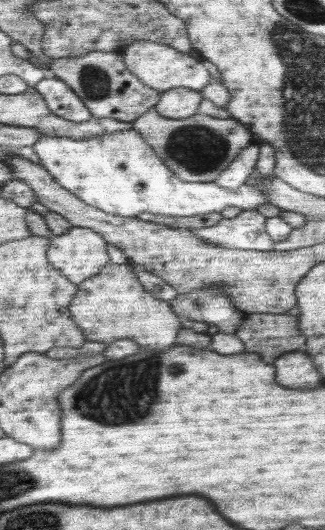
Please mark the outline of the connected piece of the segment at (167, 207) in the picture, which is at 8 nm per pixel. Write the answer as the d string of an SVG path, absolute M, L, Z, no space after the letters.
M133 128L90 139L41 137L33 145L33 149L43 168L58 181L58 185L62 185L62 189L68 189L72 195L88 206L122 217L136 218L138 213L142 212L190 217L221 212L228 206L236 206L242 210L256 210L262 205L270 205L265 193L258 186L250 186L250 182L240 184L240 188L236 190L228 190L216 182L188 183L180 180L169 167L162 163L154 149Z

